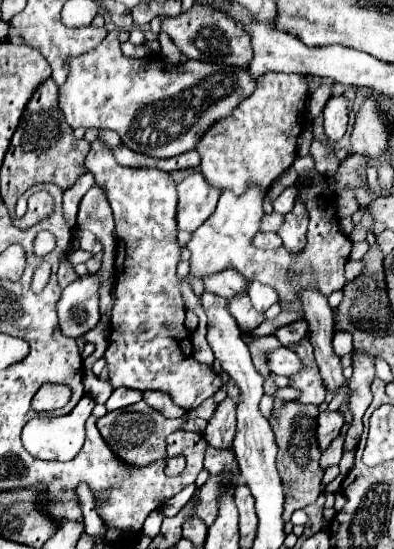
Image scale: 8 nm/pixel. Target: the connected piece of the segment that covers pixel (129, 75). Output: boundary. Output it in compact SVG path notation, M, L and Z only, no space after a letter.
M111 31L109 37L101 41L95 49L69 59L67 81L59 87L59 107L73 129L75 127L111 129L121 137L125 147L149 157L169 159L195 149L199 139L217 121L227 119L233 113L233 109L253 93L255 85L257 81L251 79L251 75L247 75L247 69L235 69L235 67L199 63L199 61L195 63L187 61L185 65L163 67L163 59L159 57L153 59L123 57L115 31Z

